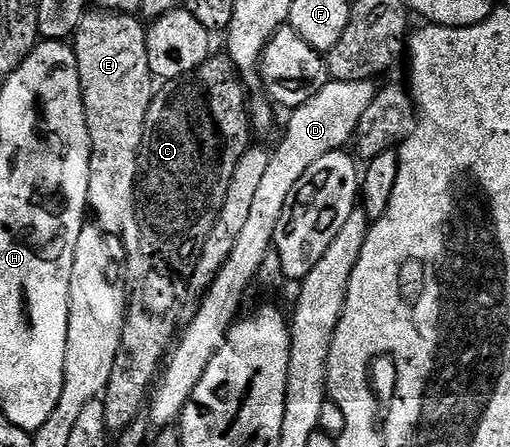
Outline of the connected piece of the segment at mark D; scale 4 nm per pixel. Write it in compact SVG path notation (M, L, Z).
M328 80L325 88L321 88L321 92L317 92L317 96L313 96L313 100L305 100L305 104L294 107L290 111L291 119L287 122L287 131L284 132L279 147L274 147L271 150L269 165L267 165L257 188L247 223L237 236L237 245L234 246L233 252L229 252L229 260L225 260L221 272L217 272L211 287L202 295L203 303L200 304L199 311L196 312L191 326L184 325L182 327L181 333L166 359L165 367L161 372L161 379L149 400L149 414L151 410L149 422L152 427L171 428L178 423L183 414L183 409L187 406L187 401L193 396L193 388L197 388L201 376L205 374L205 368L209 366L209 360L213 360L215 353L223 347L227 333L231 331L231 327L240 317L239 309L242 308L243 301L246 300L247 293L251 290L251 285L256 285L259 269L261 264L264 263L265 252L275 245L275 233L277 232L277 224L281 224L281 212L285 212L285 204L289 200L293 188L297 188L297 180L301 180L301 176L305 176L305 172L309 168L313 168L313 164L317 164L317 160L321 160L321 156L329 156L329 152L334 150L343 150L346 147L346 142L348 145L354 139L357 124L361 124L361 116L365 116L365 108L369 108L369 104L373 104L376 89L377 86L374 81L337 82Z

